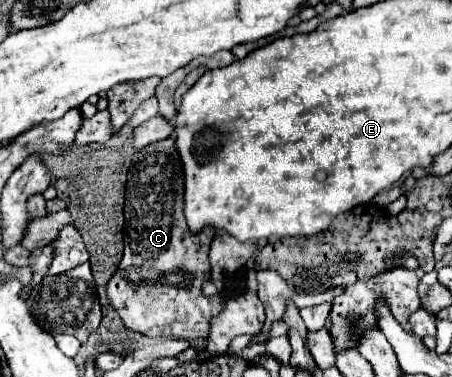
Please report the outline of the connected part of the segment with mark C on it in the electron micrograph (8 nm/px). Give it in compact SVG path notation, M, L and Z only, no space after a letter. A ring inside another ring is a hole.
M172 139L152 143L150 147L144 147L142 151L134 153L132 167L128 171L126 203L124 203L124 255L120 267L108 281L106 295L126 329L142 333L146 337L178 337L178 339L196 341L208 337L210 321L224 309L224 303L218 297L206 297L202 293L204 281L206 279L210 281L208 249L214 229L208 231L204 229L196 235L188 231L182 213L184 209L182 193L184 193L182 165Z

